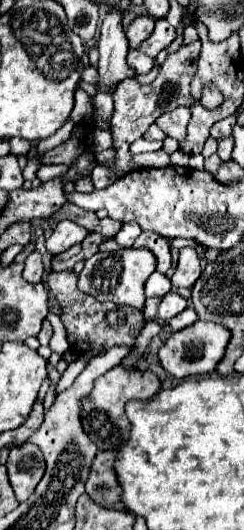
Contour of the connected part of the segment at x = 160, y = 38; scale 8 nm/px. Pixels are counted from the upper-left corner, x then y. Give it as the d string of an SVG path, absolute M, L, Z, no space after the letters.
M158 19L154 33L140 45L140 51L146 53L146 55L150 55L150 57L156 57L174 39L176 39L176 29L166 19Z

